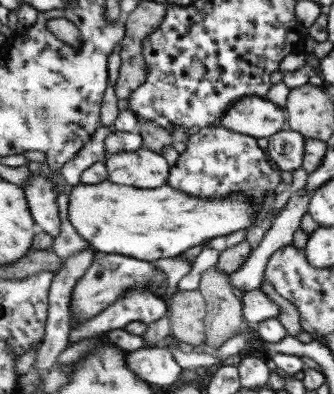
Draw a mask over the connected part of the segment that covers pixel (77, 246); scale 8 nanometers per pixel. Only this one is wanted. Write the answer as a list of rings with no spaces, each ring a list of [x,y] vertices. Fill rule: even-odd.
[[[59,192],[59,214],[62,221],[62,232],[60,236],[54,239],[53,251],[57,256],[66,260],[78,252],[84,252],[90,248],[90,244],[86,239],[82,238],[77,232],[77,229],[73,226],[72,221],[68,216],[69,214],[69,202],[70,194],[64,194]]]

